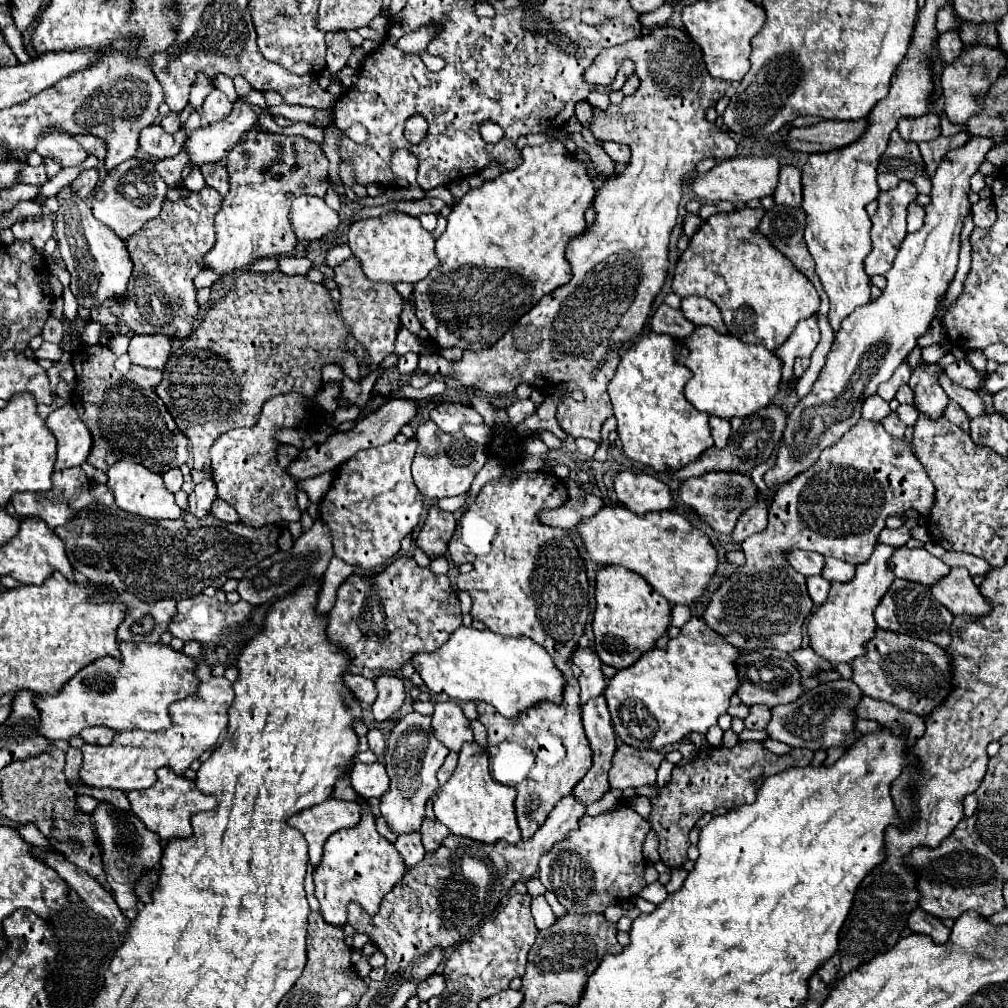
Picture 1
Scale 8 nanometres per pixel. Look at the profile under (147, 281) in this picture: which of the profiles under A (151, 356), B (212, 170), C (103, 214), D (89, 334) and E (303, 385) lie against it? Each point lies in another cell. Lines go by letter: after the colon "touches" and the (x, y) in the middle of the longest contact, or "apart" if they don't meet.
A: touches (157, 333)
B: touches (215, 189)
C: touches (146, 221)
D: touches (101, 323)
E: touches (185, 336)

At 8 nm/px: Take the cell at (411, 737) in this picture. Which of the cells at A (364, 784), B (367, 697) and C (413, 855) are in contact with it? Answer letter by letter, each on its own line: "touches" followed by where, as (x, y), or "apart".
A: touches (389, 779)
B: apart
C: touches (408, 833)

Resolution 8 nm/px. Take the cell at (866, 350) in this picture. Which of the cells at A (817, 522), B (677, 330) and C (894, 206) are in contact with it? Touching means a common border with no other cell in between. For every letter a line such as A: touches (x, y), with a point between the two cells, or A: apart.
A: touches (818, 457)
B: apart
C: touches (897, 254)

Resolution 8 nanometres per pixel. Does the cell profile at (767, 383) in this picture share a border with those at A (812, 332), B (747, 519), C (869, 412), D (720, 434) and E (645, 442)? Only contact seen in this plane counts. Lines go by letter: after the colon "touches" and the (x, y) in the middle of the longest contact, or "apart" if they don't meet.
A: touches (781, 367)
B: apart
C: apart
D: touches (719, 417)
E: touches (688, 380)

